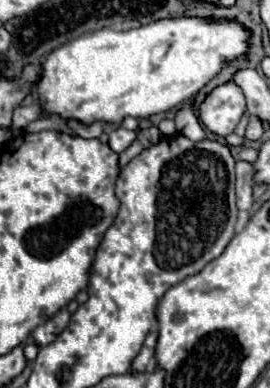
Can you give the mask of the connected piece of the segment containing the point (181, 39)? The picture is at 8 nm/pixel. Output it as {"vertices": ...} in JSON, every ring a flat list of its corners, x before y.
{"vertices":[[163,18,129,32,115,32,109,28,97,30,89,36,71,40,67,46,49,52,43,60,43,76,37,82,37,92,45,96,43,112,59,114,63,120,75,118,83,124,95,120,121,122,125,116,149,118,153,114,169,112,195,96,209,80,213,80,227,62,233,62,249,52,251,30,237,20,213,18]]}

